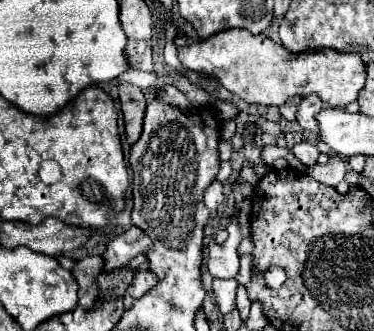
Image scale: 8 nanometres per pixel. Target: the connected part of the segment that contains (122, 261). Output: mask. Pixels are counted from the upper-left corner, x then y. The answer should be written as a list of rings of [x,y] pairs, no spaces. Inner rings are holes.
[[[130,227],[122,235],[116,235],[102,253],[104,271],[114,271],[128,265],[130,259],[144,253],[148,247],[152,247],[152,239],[138,227]]]

